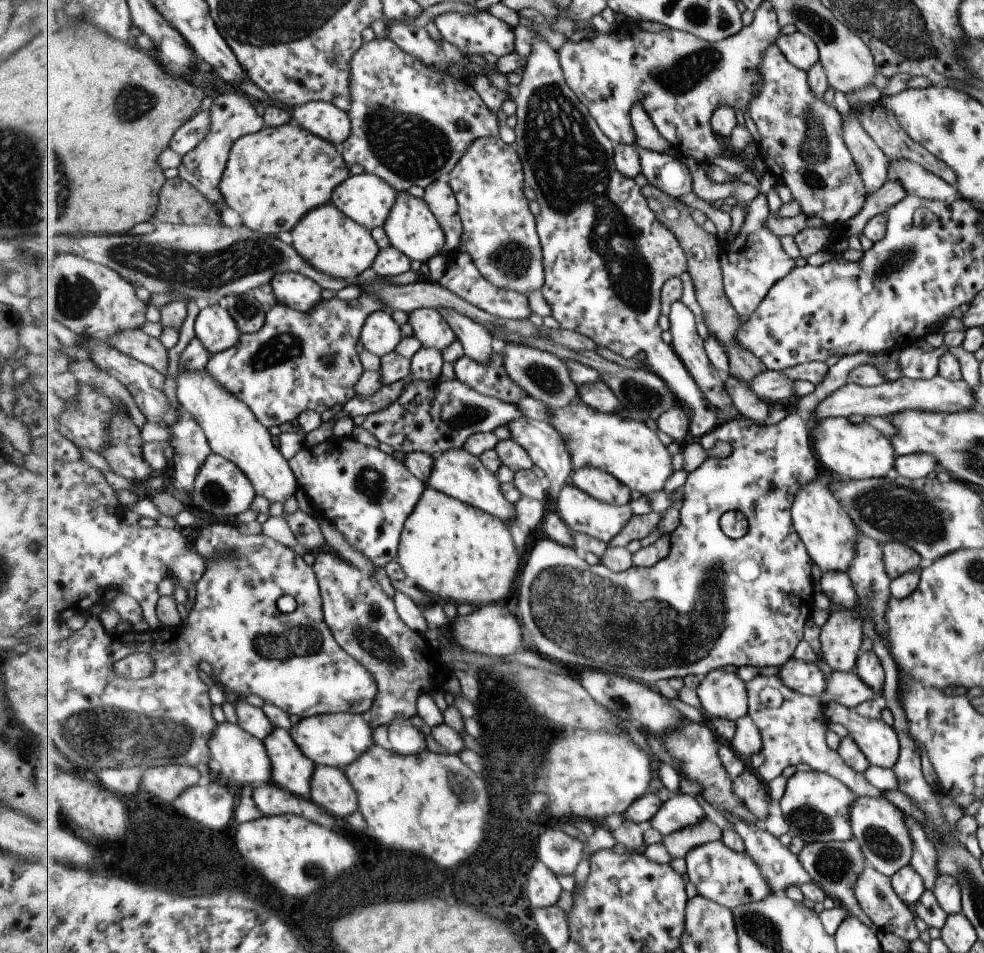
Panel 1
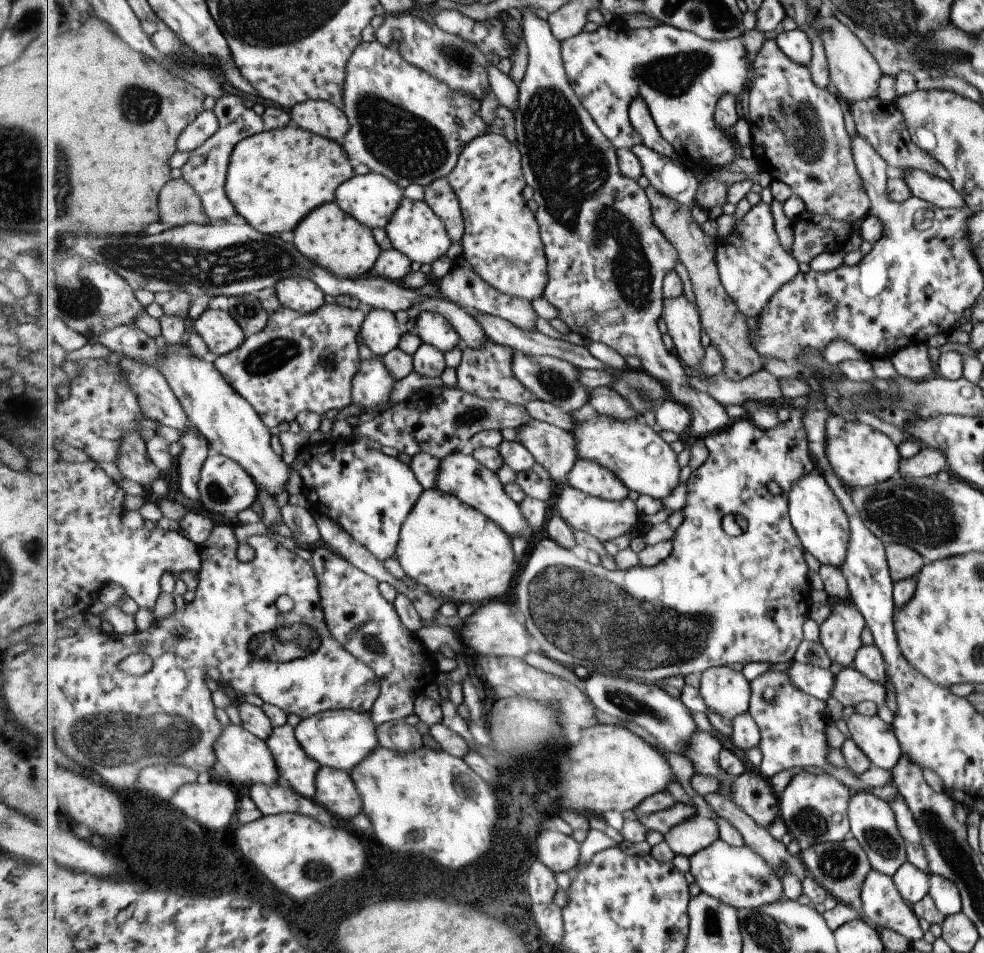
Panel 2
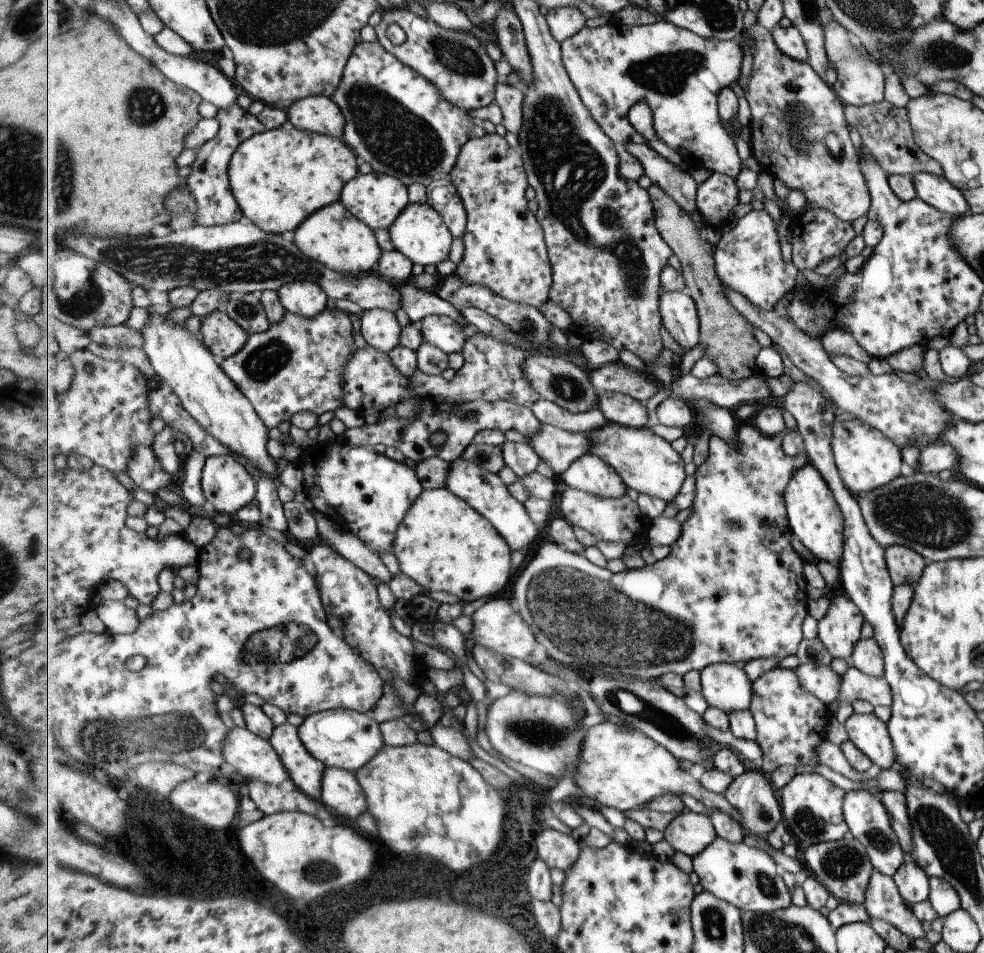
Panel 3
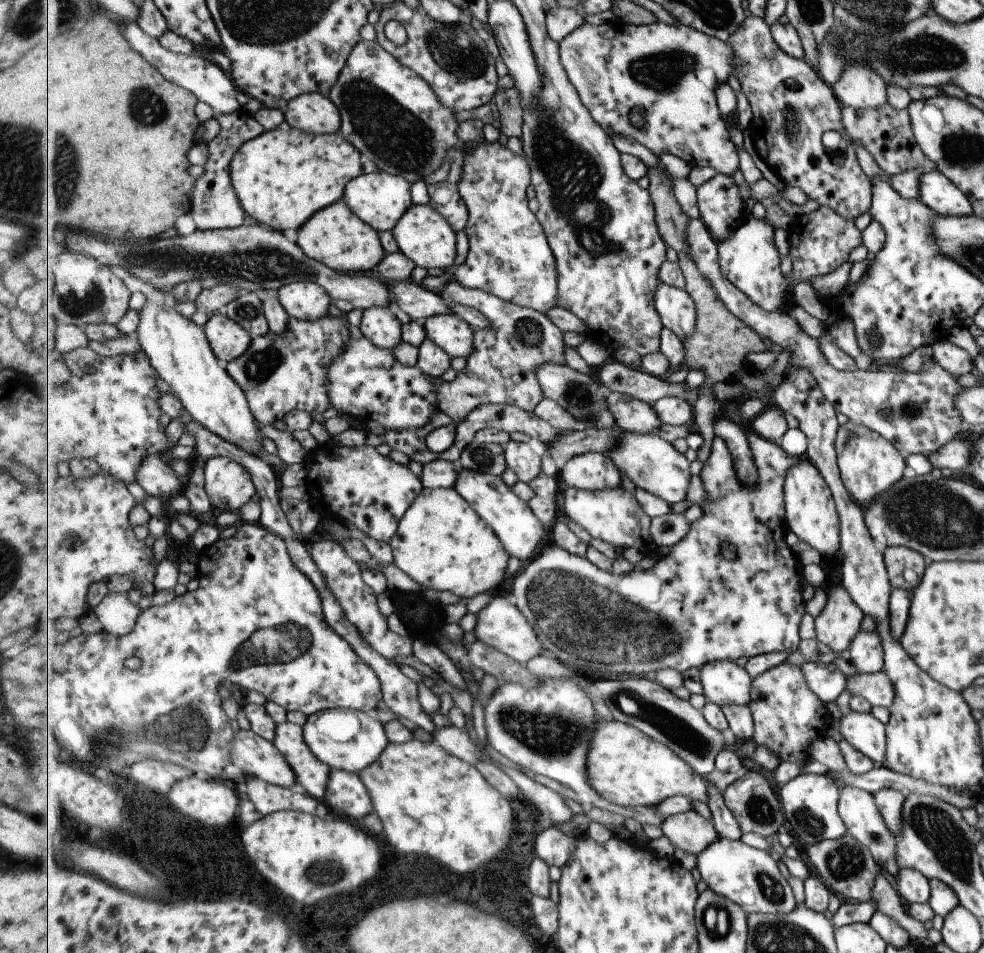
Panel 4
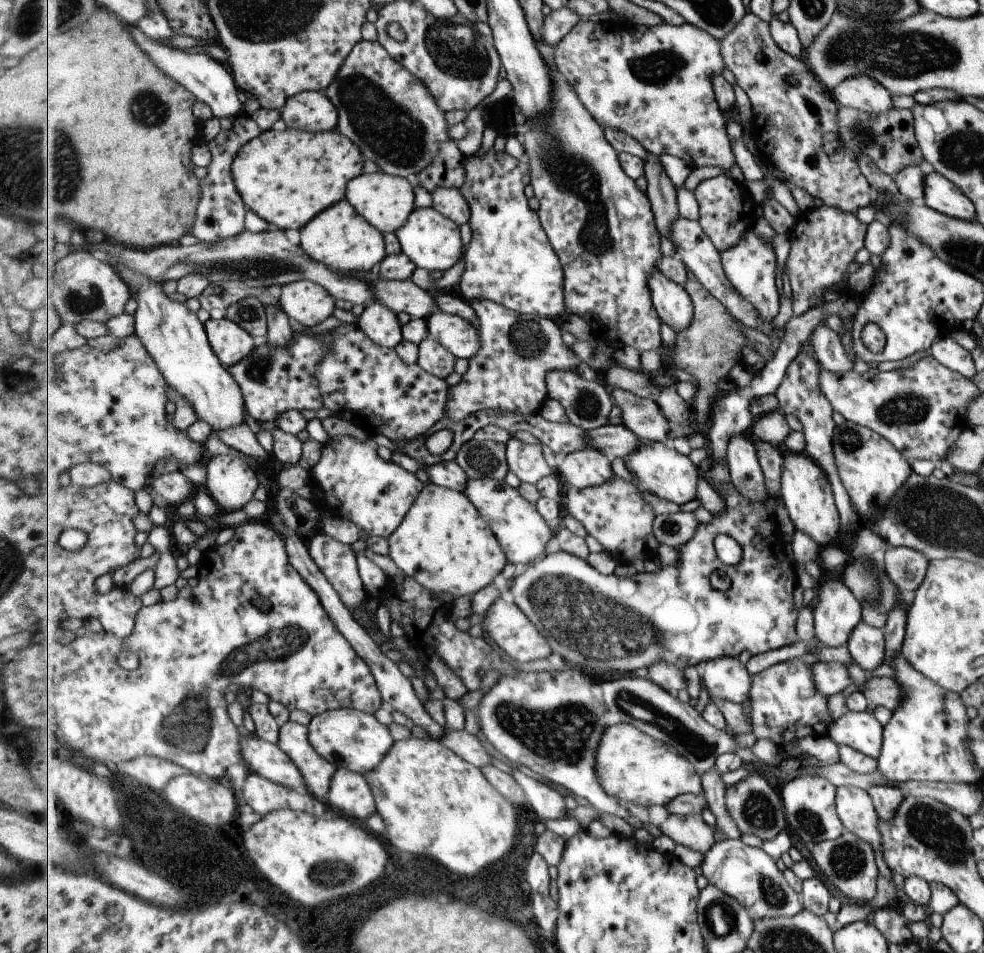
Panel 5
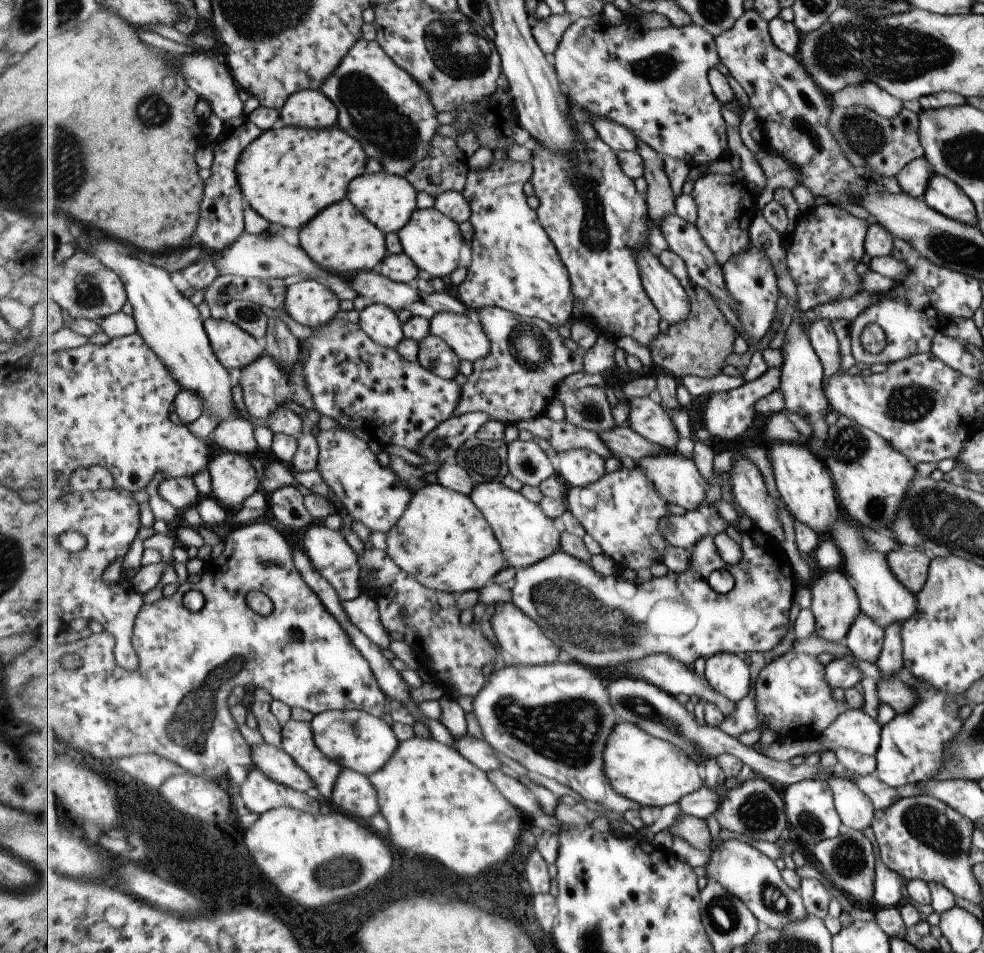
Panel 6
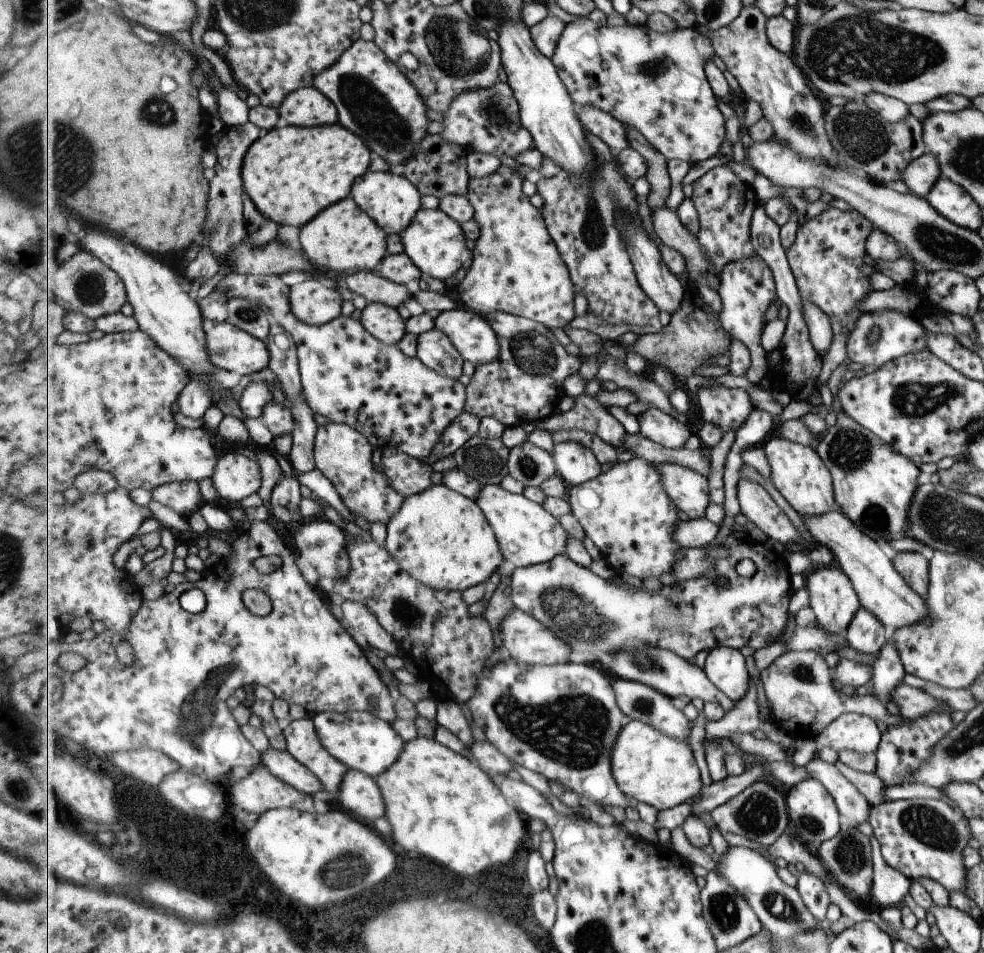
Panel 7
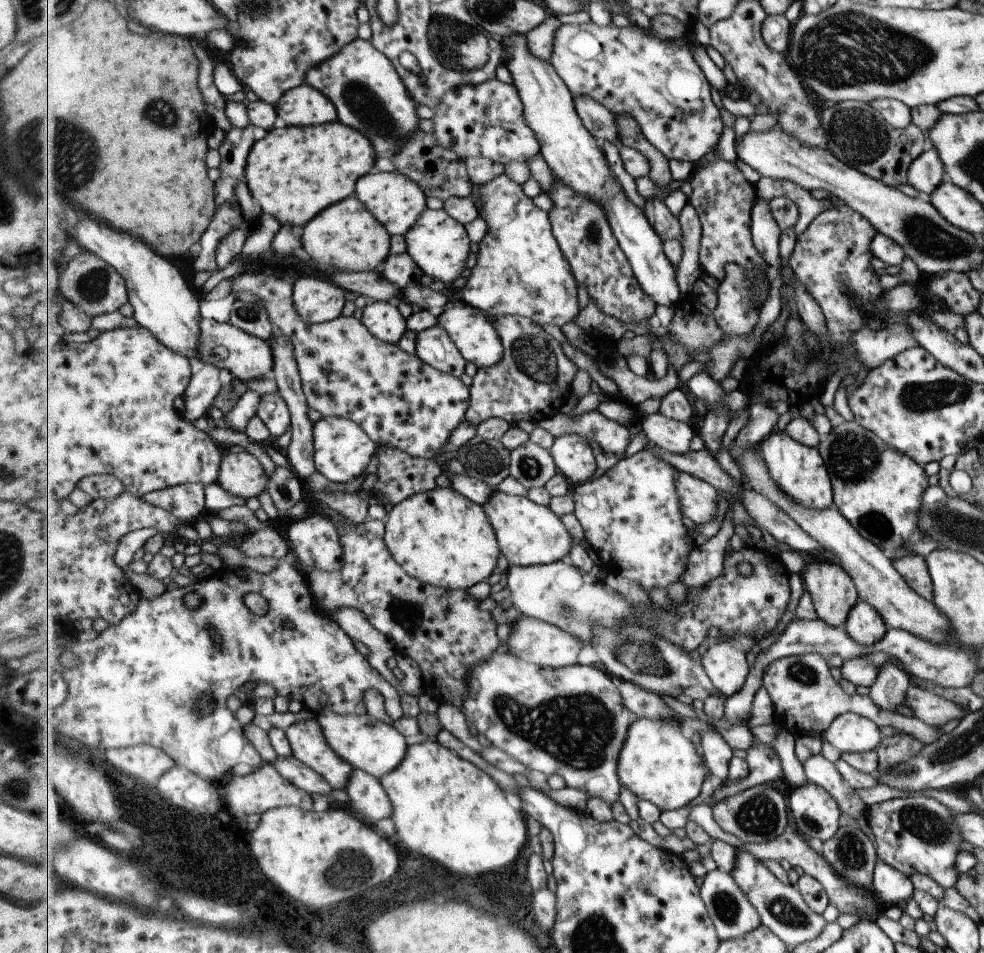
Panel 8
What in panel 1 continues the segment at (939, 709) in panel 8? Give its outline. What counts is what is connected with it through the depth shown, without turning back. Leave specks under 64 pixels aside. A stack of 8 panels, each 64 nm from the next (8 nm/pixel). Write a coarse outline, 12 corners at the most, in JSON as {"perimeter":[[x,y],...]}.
{"perimeter":[[829,671],[821,701],[851,708],[881,691],[851,672]]}

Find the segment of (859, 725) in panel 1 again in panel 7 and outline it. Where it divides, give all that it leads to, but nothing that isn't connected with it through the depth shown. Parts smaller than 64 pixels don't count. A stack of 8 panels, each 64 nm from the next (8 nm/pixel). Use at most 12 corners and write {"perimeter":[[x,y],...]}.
{"perimeter":[[845,713],[813,736],[816,750],[874,753],[873,719]]}

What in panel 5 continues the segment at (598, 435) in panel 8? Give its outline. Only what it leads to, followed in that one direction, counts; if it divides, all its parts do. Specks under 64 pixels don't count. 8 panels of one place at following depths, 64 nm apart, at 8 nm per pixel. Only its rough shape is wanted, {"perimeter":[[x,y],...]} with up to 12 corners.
{"perimeter":[[552,370],[549,398],[585,431],[609,424],[611,392],[576,371]]}

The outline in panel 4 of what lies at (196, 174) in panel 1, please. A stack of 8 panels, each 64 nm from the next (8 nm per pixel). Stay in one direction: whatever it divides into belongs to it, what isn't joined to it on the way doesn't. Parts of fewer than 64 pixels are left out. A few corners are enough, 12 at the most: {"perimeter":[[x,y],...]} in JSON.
{"perimeter":[[244,107],[216,117],[191,213],[204,231],[237,228],[249,214],[232,160],[264,125]]}

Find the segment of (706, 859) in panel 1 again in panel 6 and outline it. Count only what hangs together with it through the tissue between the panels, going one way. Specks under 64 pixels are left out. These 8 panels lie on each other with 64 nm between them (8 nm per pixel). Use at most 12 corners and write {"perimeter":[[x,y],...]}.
{"perimeter":[[729,837],[706,877],[761,926],[807,918],[804,897],[755,846]]}

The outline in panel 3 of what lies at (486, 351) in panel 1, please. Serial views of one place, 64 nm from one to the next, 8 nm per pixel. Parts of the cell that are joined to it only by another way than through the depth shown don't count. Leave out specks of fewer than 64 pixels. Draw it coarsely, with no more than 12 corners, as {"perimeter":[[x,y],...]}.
{"perimeter":[[412,283],[400,284],[410,324],[445,315],[471,334],[473,326],[452,302]]}

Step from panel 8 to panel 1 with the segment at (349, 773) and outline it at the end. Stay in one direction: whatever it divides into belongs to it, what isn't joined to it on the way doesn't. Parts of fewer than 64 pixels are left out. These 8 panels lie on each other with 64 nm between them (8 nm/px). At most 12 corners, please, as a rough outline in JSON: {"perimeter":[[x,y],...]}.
{"perimeter":[[276,728],[264,742],[272,782],[310,800],[317,764],[291,730]]}

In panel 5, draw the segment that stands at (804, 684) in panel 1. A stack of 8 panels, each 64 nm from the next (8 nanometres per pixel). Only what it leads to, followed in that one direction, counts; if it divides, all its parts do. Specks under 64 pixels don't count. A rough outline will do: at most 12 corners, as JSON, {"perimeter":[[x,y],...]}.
{"perimeter":[[842,663],[811,666],[816,691],[825,698],[852,683]]}

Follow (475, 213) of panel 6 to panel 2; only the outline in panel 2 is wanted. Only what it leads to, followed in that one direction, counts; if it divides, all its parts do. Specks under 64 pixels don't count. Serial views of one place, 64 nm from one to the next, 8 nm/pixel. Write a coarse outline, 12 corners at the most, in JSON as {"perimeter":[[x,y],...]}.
{"perimeter":[[487,133],[447,176],[462,254],[497,290],[532,302],[548,258],[522,154]]}

